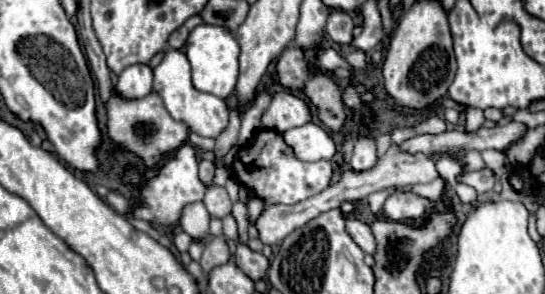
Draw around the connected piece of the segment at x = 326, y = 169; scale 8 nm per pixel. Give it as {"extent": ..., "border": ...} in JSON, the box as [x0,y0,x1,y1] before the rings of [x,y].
{"extent":[233,131,331,205],"border":[[[259,131],[249,147],[239,149],[237,159],[233,163],[233,173],[239,183],[243,183],[255,197],[259,197],[265,205],[269,203],[299,203],[311,195],[321,193],[331,179],[329,161],[305,163],[293,157],[293,151],[285,147],[285,141],[277,131]]]}

